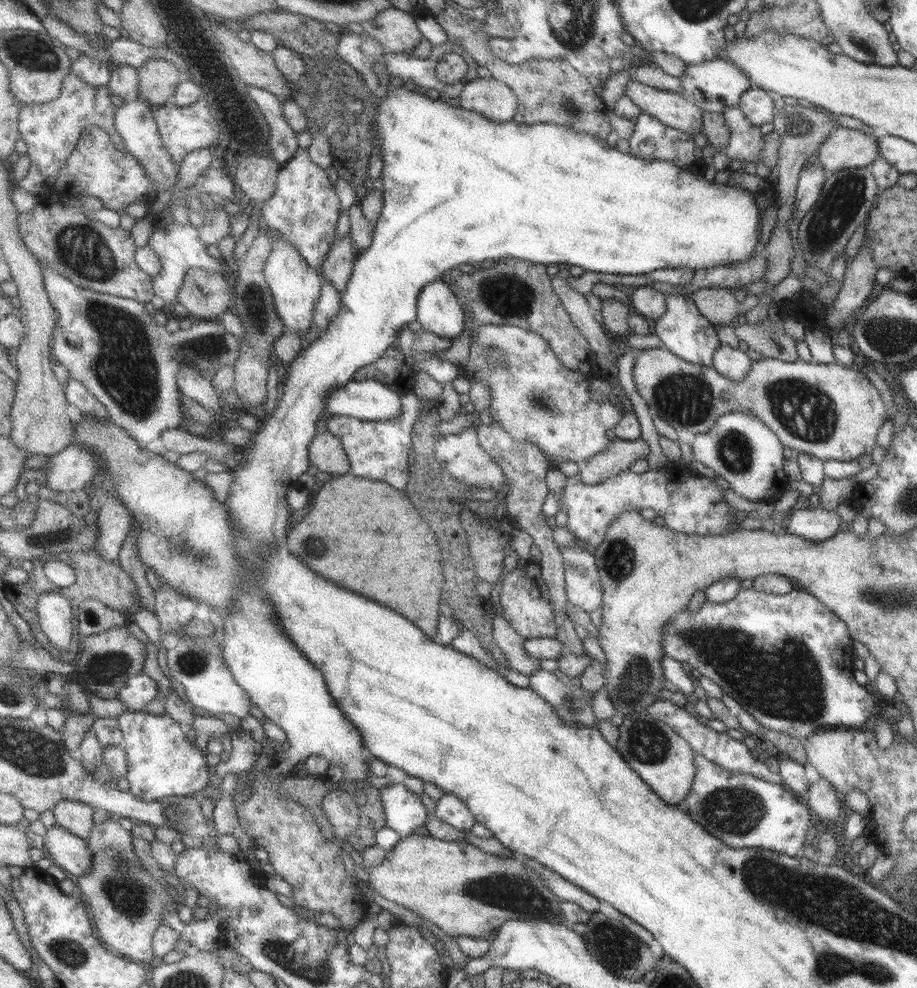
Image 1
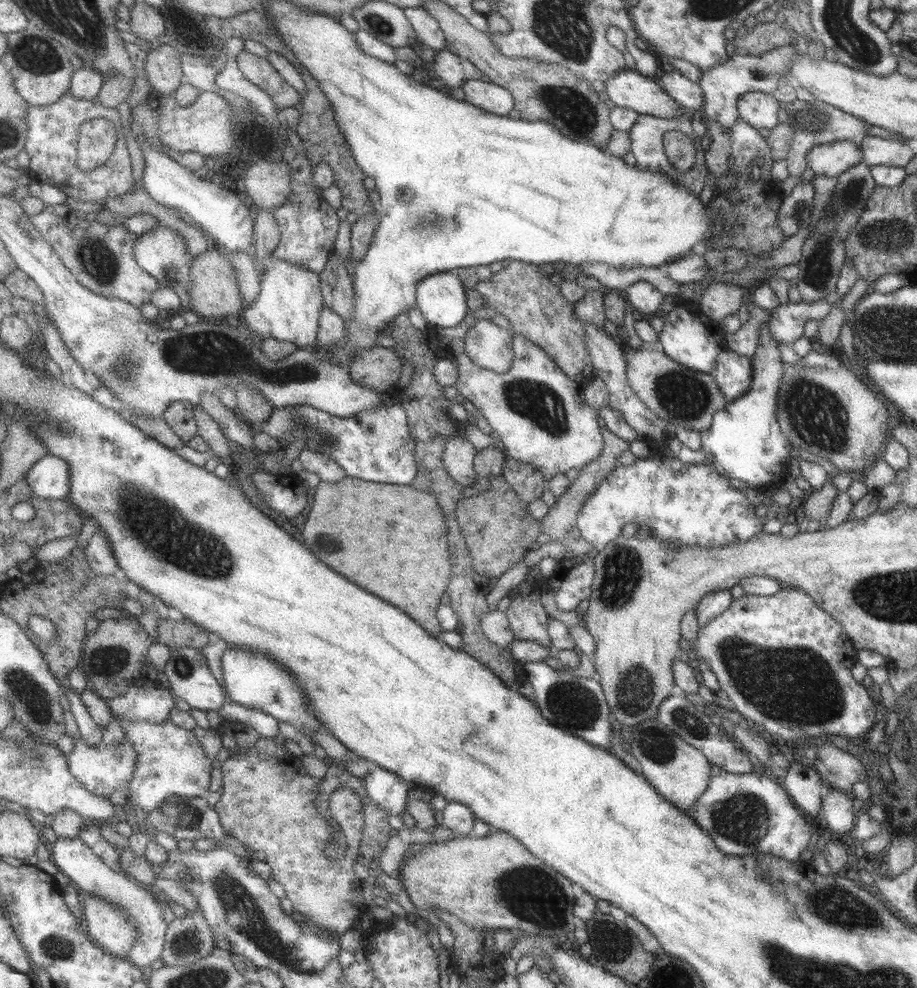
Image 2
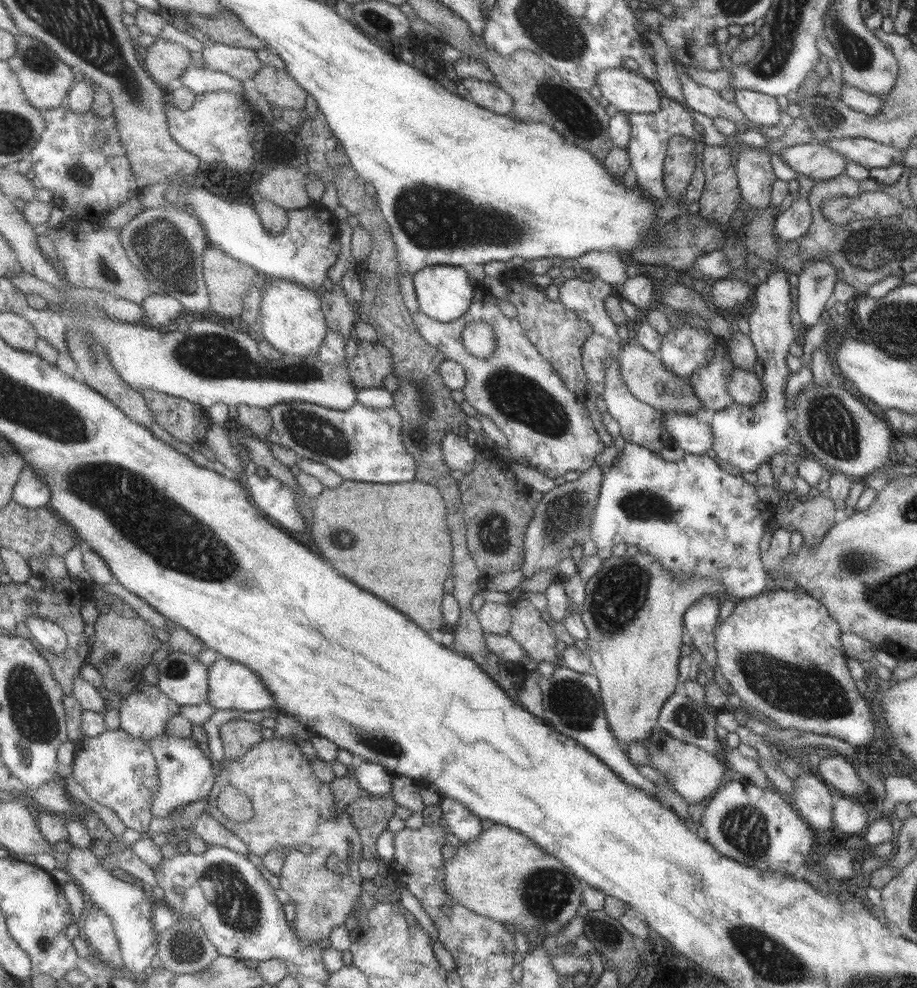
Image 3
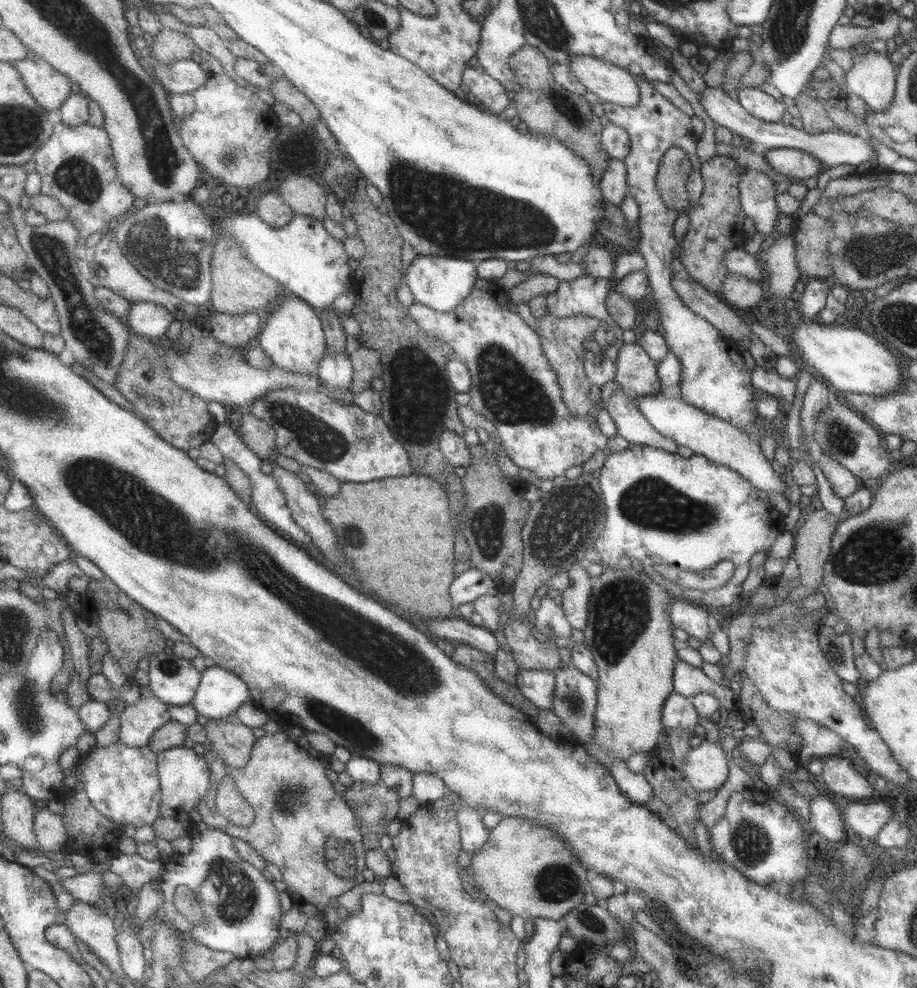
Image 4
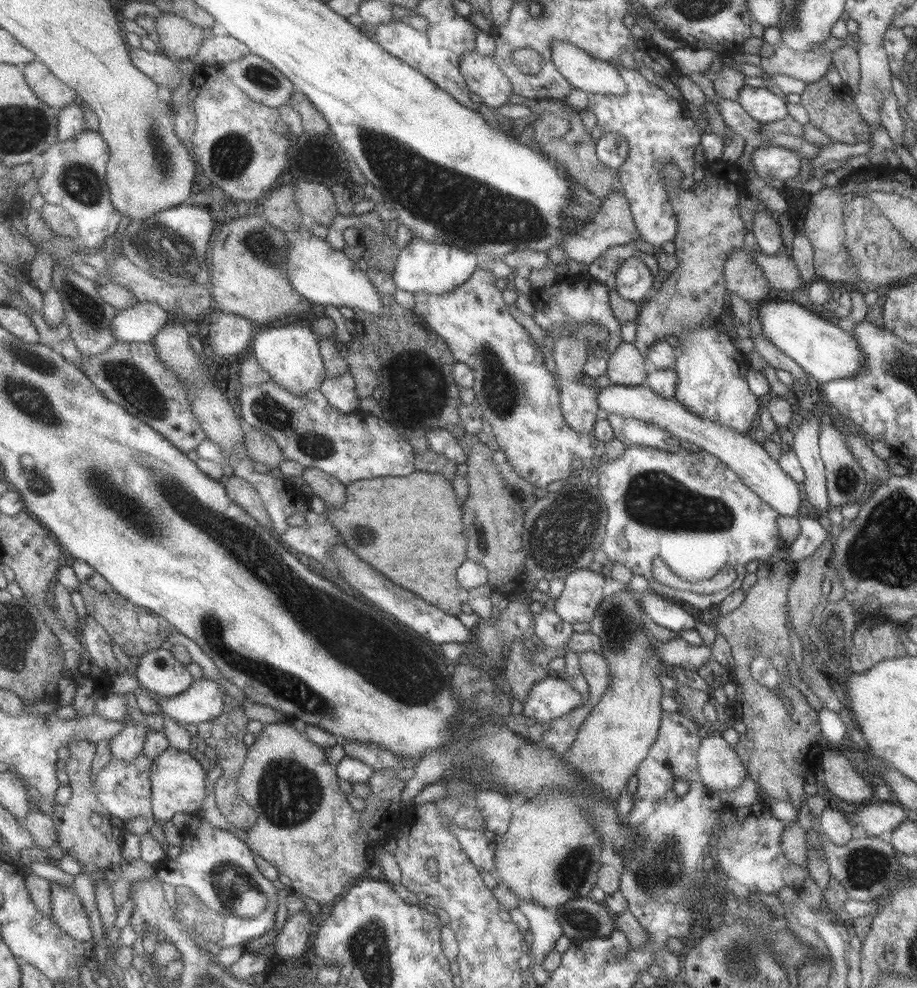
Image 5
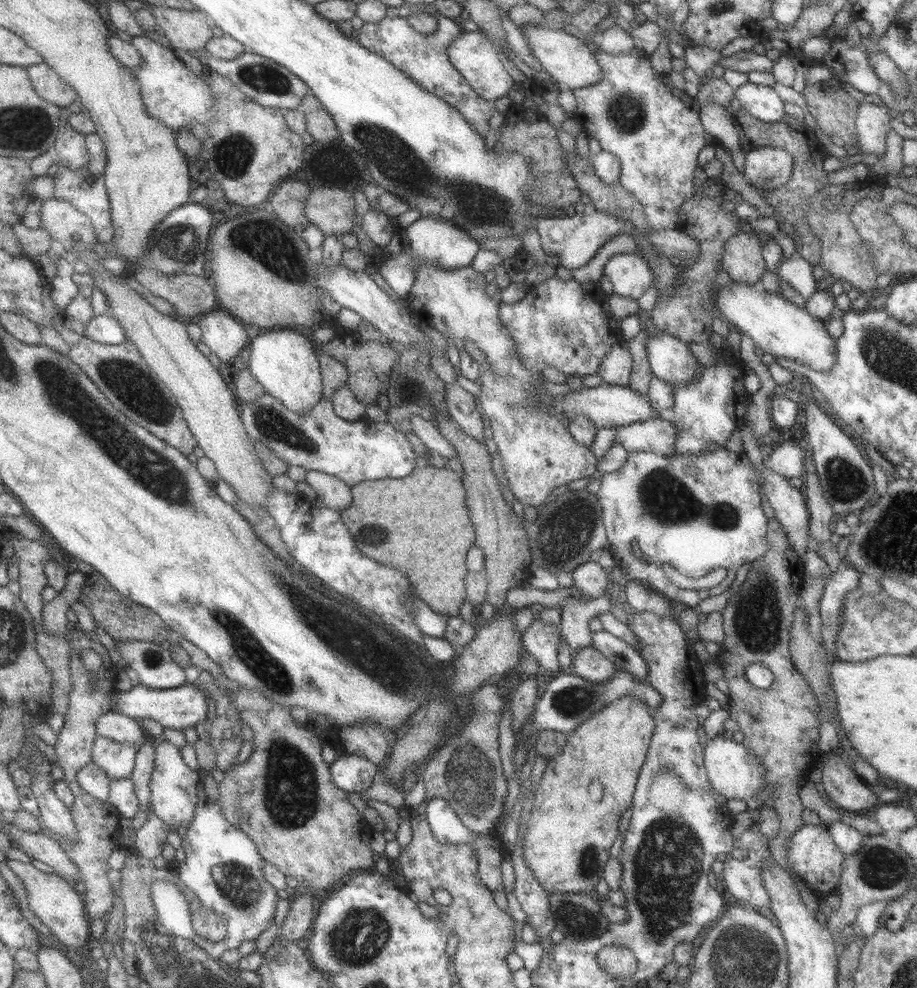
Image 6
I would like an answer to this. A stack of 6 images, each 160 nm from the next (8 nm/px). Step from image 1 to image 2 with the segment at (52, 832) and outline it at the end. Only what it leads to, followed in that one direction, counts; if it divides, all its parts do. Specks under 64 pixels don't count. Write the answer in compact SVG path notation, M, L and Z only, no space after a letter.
M79 837L58 838L50 849L55 864L59 866L61 872L73 879L81 896L86 894L98 896L101 900L106 900L118 908L122 908L125 915L129 915L133 919L134 926L139 930L139 936L133 943L127 958L135 966L144 969L145 966L162 958L169 923L163 918L164 912L157 898L153 898L147 890L137 886L135 881L132 881L127 875L111 868Z

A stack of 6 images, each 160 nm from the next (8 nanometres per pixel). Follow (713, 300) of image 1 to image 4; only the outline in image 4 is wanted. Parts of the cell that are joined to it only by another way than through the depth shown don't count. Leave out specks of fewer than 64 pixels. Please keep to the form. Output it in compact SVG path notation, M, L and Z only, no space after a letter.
M727 272L721 284L721 294L727 304L748 309L756 307L758 302L763 300L766 292L762 282Z

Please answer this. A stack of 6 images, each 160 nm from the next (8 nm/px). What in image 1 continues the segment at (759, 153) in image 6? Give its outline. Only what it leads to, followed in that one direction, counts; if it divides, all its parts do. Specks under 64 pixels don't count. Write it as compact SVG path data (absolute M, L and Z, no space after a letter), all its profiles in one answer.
M838 125L817 150L817 161L826 172L862 168L879 157L876 138Z

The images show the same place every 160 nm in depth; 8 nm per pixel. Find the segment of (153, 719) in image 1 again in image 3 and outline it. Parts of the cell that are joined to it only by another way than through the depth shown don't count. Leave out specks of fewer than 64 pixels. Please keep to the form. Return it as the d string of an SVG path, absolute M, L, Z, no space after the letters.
M161 735L148 742L159 766L161 786L154 798L152 811L155 817L167 818L177 806L185 806L191 802L207 799L216 785L215 764L206 751L205 745L194 738Z

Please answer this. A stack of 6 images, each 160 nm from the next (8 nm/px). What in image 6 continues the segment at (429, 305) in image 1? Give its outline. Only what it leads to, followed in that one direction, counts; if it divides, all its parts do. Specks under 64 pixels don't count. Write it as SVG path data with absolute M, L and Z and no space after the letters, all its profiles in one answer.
M420 218L409 226L404 234L407 245L400 255L387 259L380 267L379 272L388 286L404 300L408 300L416 281L417 269L423 263L435 263L448 269L462 269L472 266L477 254L480 253L481 243L469 236L467 230L453 222L443 222L437 218Z

